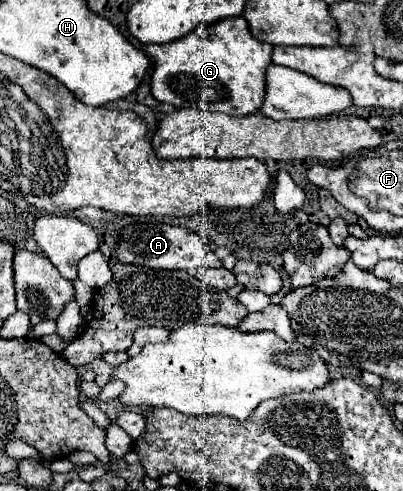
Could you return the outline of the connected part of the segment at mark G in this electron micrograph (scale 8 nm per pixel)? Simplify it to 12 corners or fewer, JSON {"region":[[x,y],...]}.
{"region":[[243,16],[147,44],[151,94],[249,116],[273,46]]}

